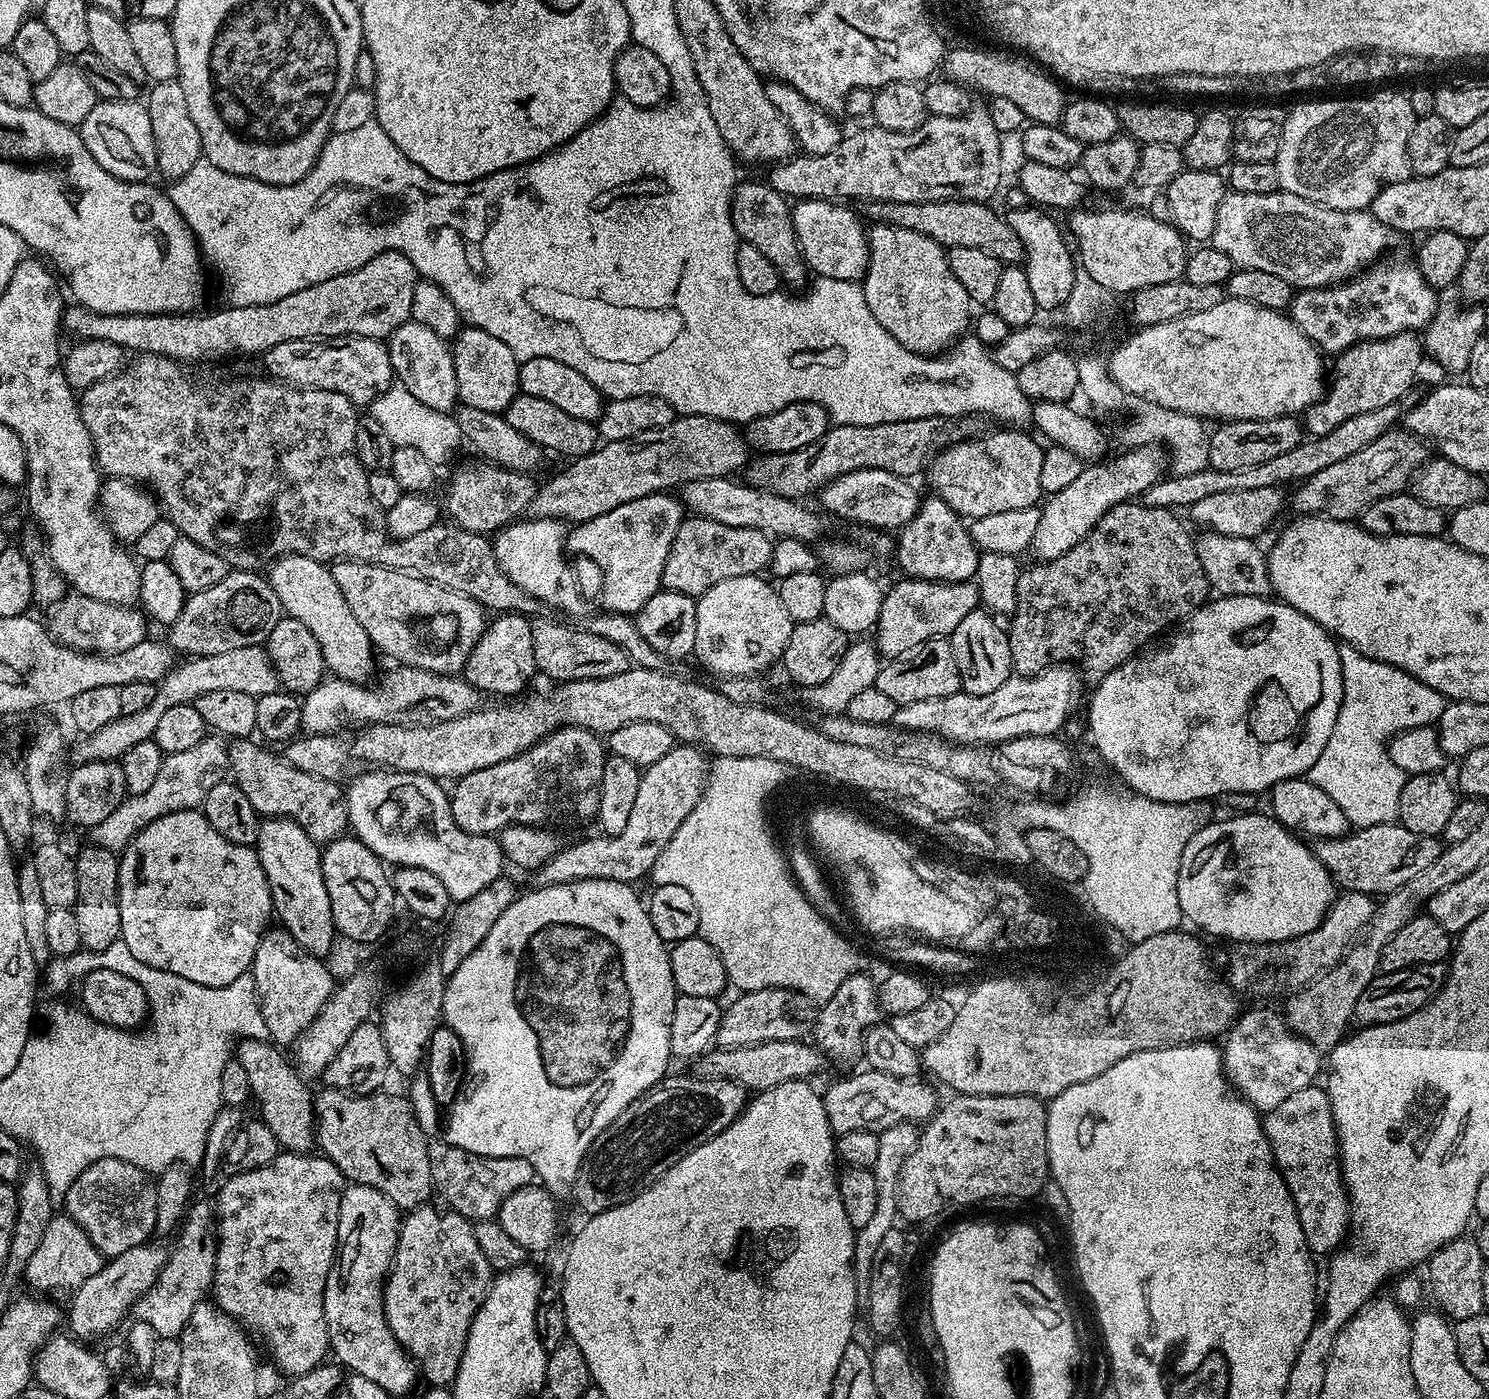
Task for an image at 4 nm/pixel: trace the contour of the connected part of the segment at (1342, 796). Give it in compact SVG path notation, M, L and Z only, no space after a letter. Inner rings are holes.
M1341 647L1340 661L1344 693L1342 706L1338 710L1338 722L1334 722L1334 734L1330 734L1330 742L1326 742L1326 750L1318 754L1318 762L1310 766L1306 779L1314 782L1318 790L1323 790L1325 794L1330 794L1330 798L1334 798L1334 802L1338 804L1342 814L1346 814L1349 825L1353 829L1395 824L1400 815L1398 798L1402 798L1406 773L1398 766L1394 766L1388 753L1388 741L1406 728L1435 725L1444 709L1446 697L1438 694L1438 690L1426 686L1426 682L1414 678L1406 670L1395 668L1386 662L1378 662L1353 648Z

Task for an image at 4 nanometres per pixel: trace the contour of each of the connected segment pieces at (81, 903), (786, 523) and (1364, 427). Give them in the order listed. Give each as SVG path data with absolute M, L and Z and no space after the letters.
M85 844L85 848L80 853L77 851L74 856L78 874L78 898L74 911L78 918L78 934L82 934L83 947L89 948L92 954L99 954L106 950L106 946L111 946L115 940L121 939L122 914L118 886L120 856L97 844Z
M731 477L696 479L681 485L680 500L693 515L710 518L724 526L762 529L773 537L816 542L826 528L826 519L819 511L812 511L801 501L788 499L770 491L750 487L746 482L734 482Z
M1403 403L1382 406L1379 410L1370 410L1366 414L1357 414L1354 418L1346 418L1342 426L1330 430L1330 434L1313 436L1301 440L1294 450L1286 450L1286 454L1278 454L1278 458L1269 458L1258 466L1242 466L1238 470L1214 470L1207 467L1196 474L1181 476L1168 474L1164 479L1154 482L1142 493L1142 503L1148 508L1167 508L1169 510L1191 509L1194 502L1202 502L1202 498L1210 498L1210 494L1223 494L1226 490L1262 490L1263 488L1280 488L1290 480L1303 482L1309 480L1318 470L1326 470L1326 466L1334 466L1334 462L1342 462L1342 458L1350 458L1350 454L1358 454L1365 446L1370 446L1382 434L1393 431L1401 423L1406 411Z

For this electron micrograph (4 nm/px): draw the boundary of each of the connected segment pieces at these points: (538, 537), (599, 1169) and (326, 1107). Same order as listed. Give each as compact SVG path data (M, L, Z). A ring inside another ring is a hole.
M521 518L507 528L501 528L494 536L498 566L526 594L538 598L549 609L557 608L568 616L589 615L590 609L576 585L576 576L564 557L566 548L566 524L562 520Z
M665 1075L650 1091L635 1100L588 1148L576 1175L576 1204L588 1216L630 1202L655 1180L662 1178L674 1162L698 1146L710 1142L740 1117L749 1093L740 1084L705 1076Z
M329 1087L323 1091L314 1100L314 1144L327 1160L338 1166L345 1181L369 1184L401 1210L427 1205L428 1195L431 1197L434 1192L428 1153L430 1136L418 1126L407 1095L395 1096L389 1090L353 1094Z

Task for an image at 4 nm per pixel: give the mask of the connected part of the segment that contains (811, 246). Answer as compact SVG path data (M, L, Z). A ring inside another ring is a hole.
M801 200L793 207L792 221L804 262L817 277L863 281L868 272L868 233L844 202Z

